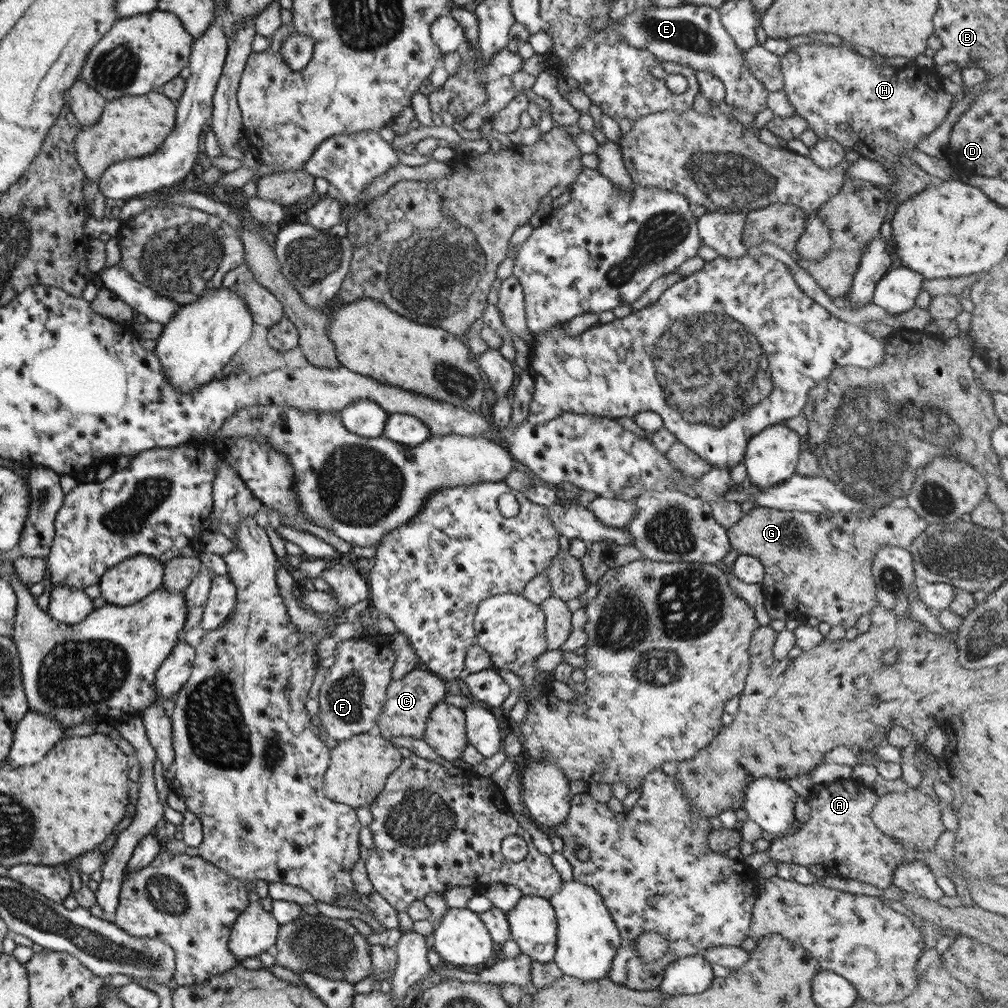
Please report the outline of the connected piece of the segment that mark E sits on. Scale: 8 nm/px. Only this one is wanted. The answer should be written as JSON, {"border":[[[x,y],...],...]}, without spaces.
{"border":[[[675,5],[633,9],[615,23],[615,30],[627,44],[633,48],[645,48],[663,63],[673,62],[695,72],[711,72],[719,77],[725,87],[723,102],[726,104],[753,116],[767,107],[767,90],[744,68],[744,52],[738,50],[733,38],[723,30],[716,8],[709,5]]]}

